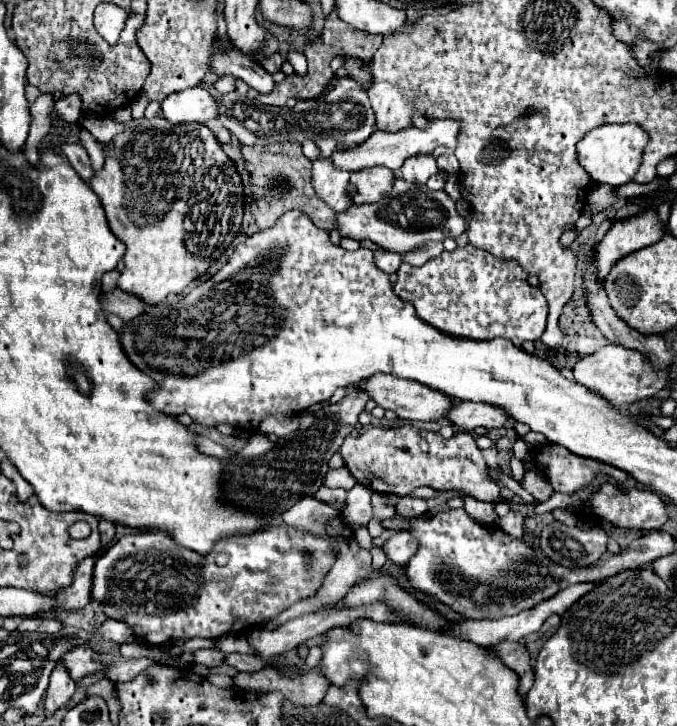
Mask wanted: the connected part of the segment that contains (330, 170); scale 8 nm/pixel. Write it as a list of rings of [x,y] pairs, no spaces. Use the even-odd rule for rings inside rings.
[[[320,158],[312,162],[312,184],[316,194],[334,210],[342,210],[350,206],[346,200],[346,182],[350,172],[342,172],[334,168],[330,158]]]

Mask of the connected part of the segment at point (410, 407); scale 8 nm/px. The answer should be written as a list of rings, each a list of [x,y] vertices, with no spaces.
[[[374,374],[374,378],[368,378],[366,382],[356,386],[358,390],[366,392],[370,400],[374,400],[380,408],[396,412],[398,418],[402,420],[412,420],[412,422],[426,422],[426,420],[440,420],[448,414],[452,408],[452,402],[448,396],[444,396],[438,390],[430,390],[422,386],[420,382],[410,382],[404,378],[394,378],[392,374]]]

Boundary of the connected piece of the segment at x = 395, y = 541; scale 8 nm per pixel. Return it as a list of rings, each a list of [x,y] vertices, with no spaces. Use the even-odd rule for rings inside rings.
[[[394,532],[382,544],[386,558],[398,566],[404,566],[416,554],[416,548],[418,548],[418,542],[414,540],[414,536],[410,532]]]

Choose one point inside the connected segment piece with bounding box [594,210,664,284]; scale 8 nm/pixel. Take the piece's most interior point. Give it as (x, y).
(625, 237)

